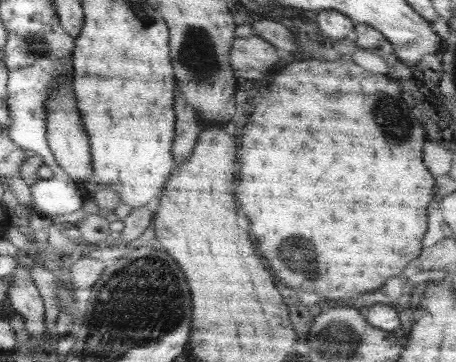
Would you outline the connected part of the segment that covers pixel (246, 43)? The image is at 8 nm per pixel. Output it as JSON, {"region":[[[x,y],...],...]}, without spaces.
{"region":[[[260,36],[235,37],[229,51],[229,62],[238,78],[257,80],[277,71],[279,55],[276,48]]]}

